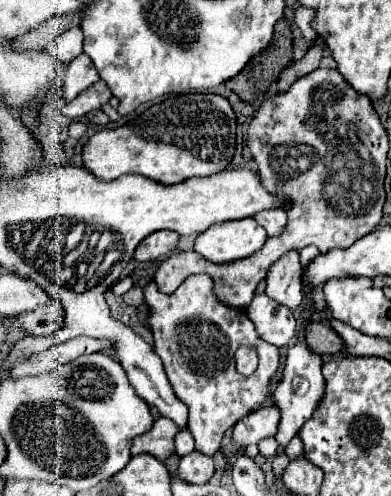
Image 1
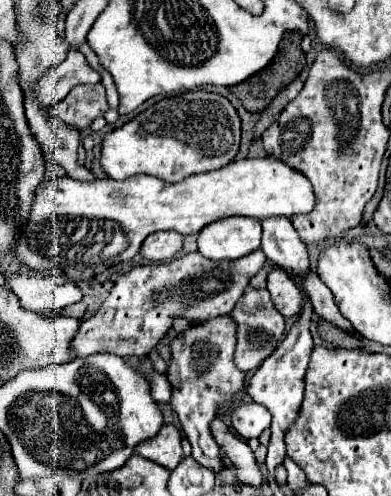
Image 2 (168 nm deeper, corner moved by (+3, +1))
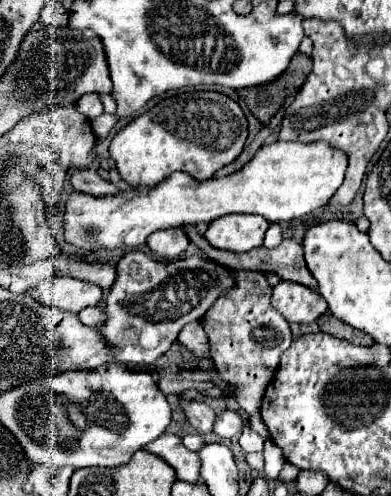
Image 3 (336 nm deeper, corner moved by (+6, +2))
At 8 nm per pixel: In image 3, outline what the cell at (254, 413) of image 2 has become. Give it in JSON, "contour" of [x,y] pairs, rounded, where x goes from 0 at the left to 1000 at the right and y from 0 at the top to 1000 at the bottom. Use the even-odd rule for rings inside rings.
{"contour":[[[575,827],[550,843],[550,875],[565,883],[596,883],[616,875],[627,863],[637,863],[637,855],[616,831]]]}

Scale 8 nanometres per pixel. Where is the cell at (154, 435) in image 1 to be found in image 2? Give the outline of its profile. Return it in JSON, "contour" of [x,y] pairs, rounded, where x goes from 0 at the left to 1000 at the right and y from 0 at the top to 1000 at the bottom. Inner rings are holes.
{"contour":[[[419,857],[399,881],[358,893],[343,913],[363,917],[384,929],[399,929],[430,946],[450,946],[460,938],[460,929],[471,925],[460,889],[465,889],[465,881],[460,881],[455,865],[445,857]]]}

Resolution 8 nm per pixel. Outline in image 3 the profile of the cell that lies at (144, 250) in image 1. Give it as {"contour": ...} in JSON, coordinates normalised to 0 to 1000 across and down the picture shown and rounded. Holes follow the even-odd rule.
{"contour":[[[427,460],[391,468],[376,484],[376,496],[391,512],[437,524],[473,508],[473,500],[483,496],[483,480],[463,460]]]}

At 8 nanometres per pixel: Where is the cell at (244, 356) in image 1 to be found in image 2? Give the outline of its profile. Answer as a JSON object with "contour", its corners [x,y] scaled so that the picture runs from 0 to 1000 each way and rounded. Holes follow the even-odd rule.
{"contour":[[[645,575],[629,579],[624,595],[609,603],[598,623],[588,627],[593,647],[604,651],[604,712],[598,712],[598,732],[614,748],[655,748],[665,732],[701,712],[711,692],[726,679],[731,663],[731,643],[706,631],[706,619],[696,615],[691,591],[680,583],[650,583]]]}

